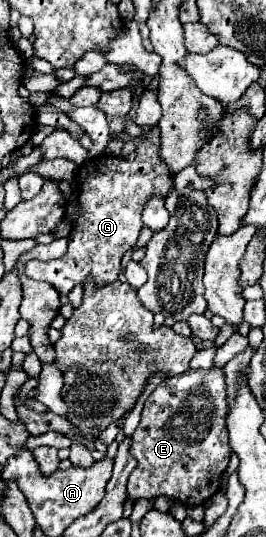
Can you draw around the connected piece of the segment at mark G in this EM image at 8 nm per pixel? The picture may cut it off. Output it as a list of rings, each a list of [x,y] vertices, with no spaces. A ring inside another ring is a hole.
[[[154,125],[144,135],[144,141],[136,147],[134,161],[126,161],[122,157],[112,155],[98,155],[96,161],[84,161],[78,171],[80,215],[72,223],[66,255],[48,263],[30,261],[26,265],[26,275],[30,279],[50,283],[60,295],[68,295],[74,285],[86,285],[86,281],[92,281],[96,287],[114,283],[120,273],[122,255],[130,247],[134,247],[144,227],[140,219],[144,205],[154,195],[168,197],[170,193],[172,179],[168,175],[166,165],[162,165],[158,157],[158,147],[160,135],[158,125]],[[122,205],[126,205],[126,209]]]

